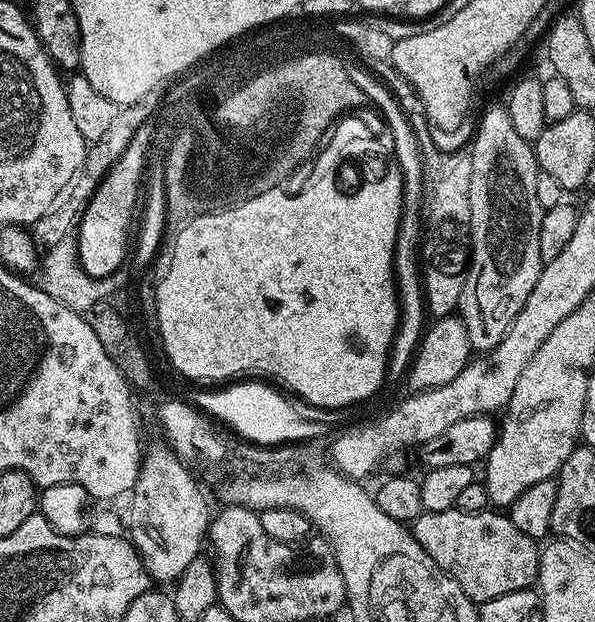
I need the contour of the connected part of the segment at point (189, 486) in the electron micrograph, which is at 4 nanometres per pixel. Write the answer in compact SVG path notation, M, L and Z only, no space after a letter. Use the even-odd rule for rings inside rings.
M159 442L143 452L140 473L130 492L130 538L151 578L172 585L180 580L190 561L202 555L200 546L203 548L208 538L210 510L199 481L188 468L191 466L167 442Z

